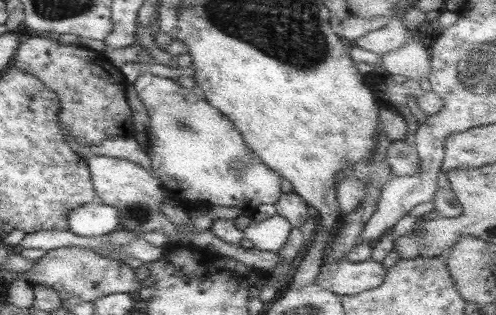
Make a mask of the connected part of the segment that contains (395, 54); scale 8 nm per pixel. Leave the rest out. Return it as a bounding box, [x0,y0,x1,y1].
[381,35,430,79]

